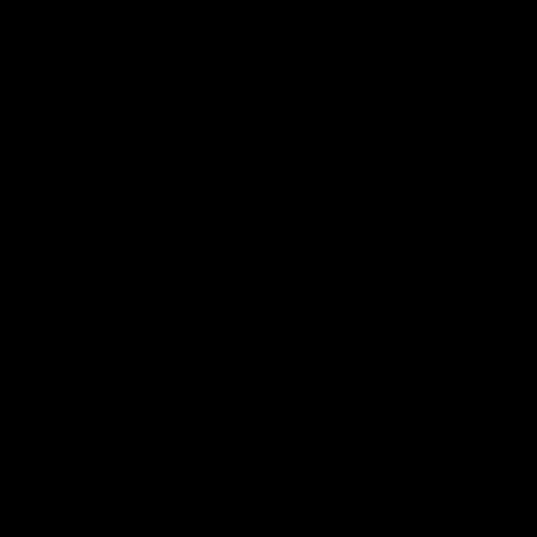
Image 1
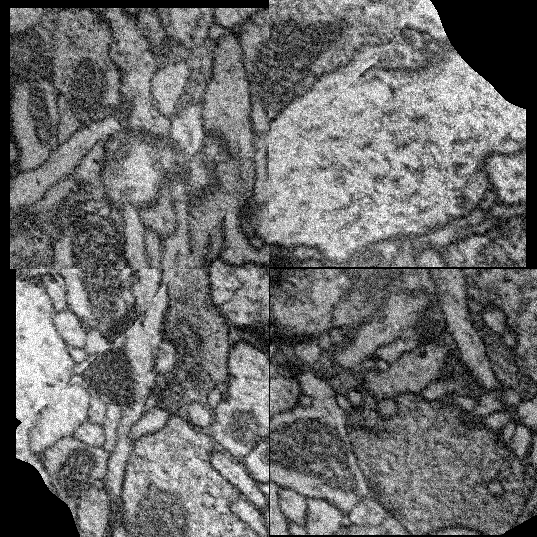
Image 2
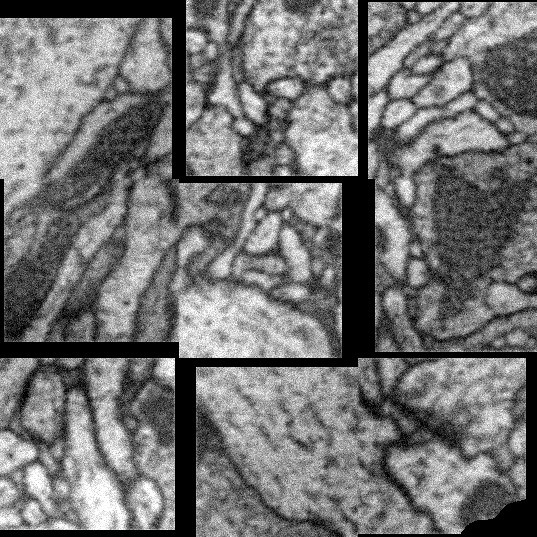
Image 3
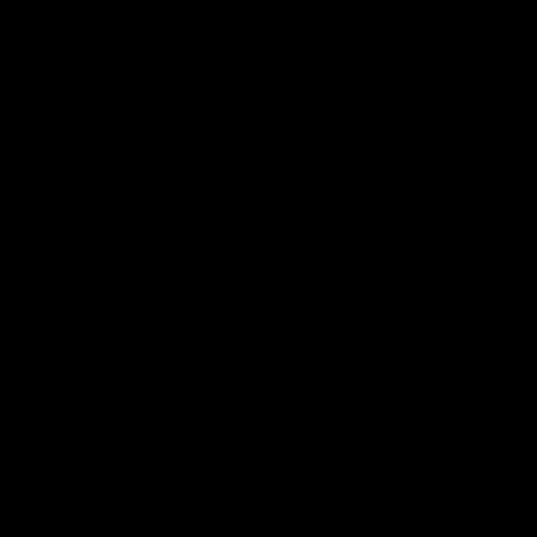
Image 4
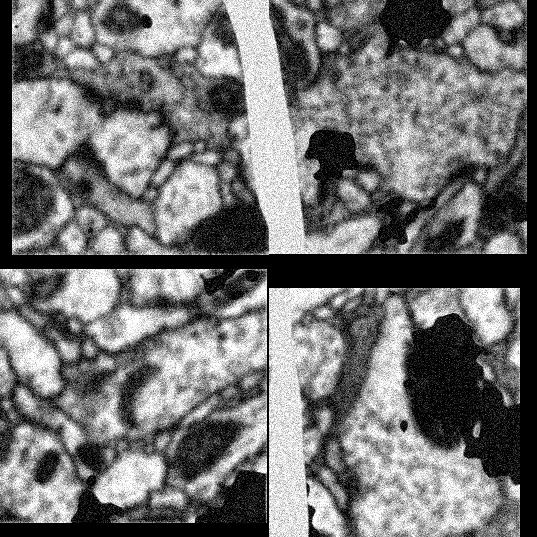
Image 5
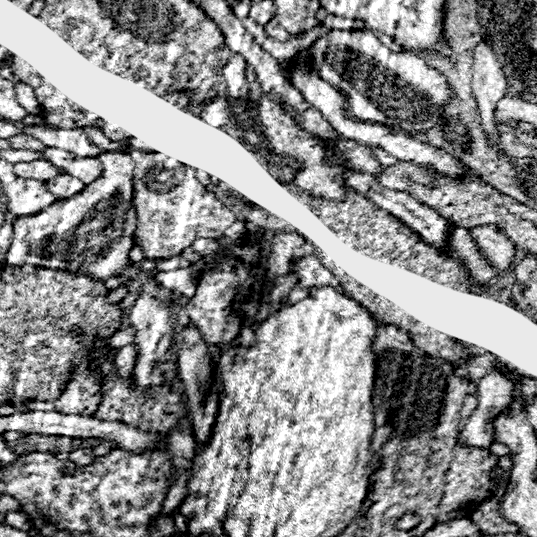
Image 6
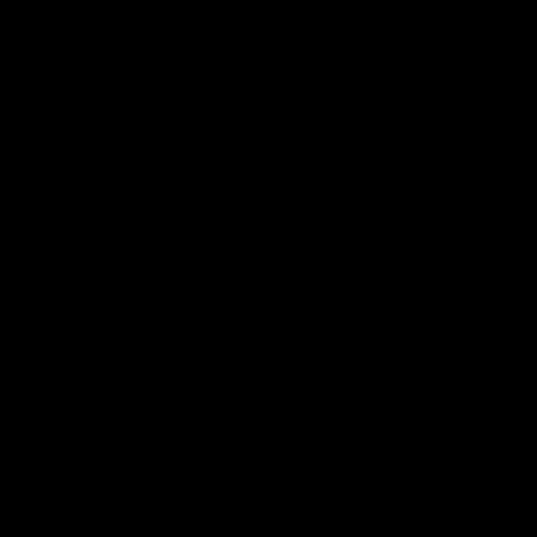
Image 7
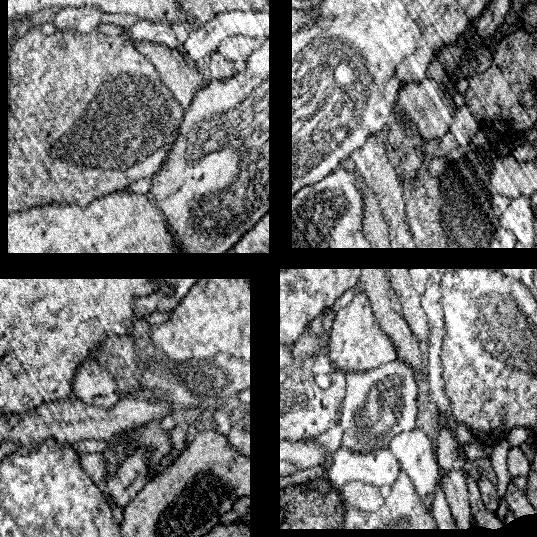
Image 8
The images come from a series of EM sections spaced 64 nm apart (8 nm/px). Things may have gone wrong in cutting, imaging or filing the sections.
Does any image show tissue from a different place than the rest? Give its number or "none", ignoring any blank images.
5

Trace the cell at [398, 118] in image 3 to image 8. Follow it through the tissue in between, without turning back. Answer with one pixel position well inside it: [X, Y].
[414, 452]

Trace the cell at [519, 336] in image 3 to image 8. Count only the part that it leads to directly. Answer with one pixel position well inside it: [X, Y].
[94, 465]

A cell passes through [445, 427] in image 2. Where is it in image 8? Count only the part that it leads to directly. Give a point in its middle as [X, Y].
[312, 510]

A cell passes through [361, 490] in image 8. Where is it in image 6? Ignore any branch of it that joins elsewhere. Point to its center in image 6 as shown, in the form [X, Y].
[0, 242]

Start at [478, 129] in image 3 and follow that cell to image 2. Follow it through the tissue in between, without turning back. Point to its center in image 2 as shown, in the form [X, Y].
[309, 450]

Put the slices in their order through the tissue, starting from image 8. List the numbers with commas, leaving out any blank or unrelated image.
8, 2, 6, 3

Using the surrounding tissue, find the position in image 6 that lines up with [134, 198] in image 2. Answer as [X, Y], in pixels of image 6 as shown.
[420, 161]

